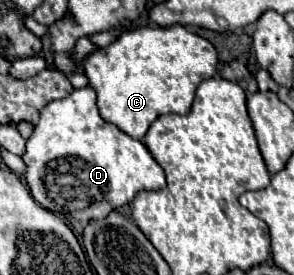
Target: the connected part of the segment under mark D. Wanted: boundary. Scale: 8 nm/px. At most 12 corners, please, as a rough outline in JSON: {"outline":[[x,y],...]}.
{"outline":[[92,86],[52,100],[26,142],[36,202],[80,222],[166,186]]}

